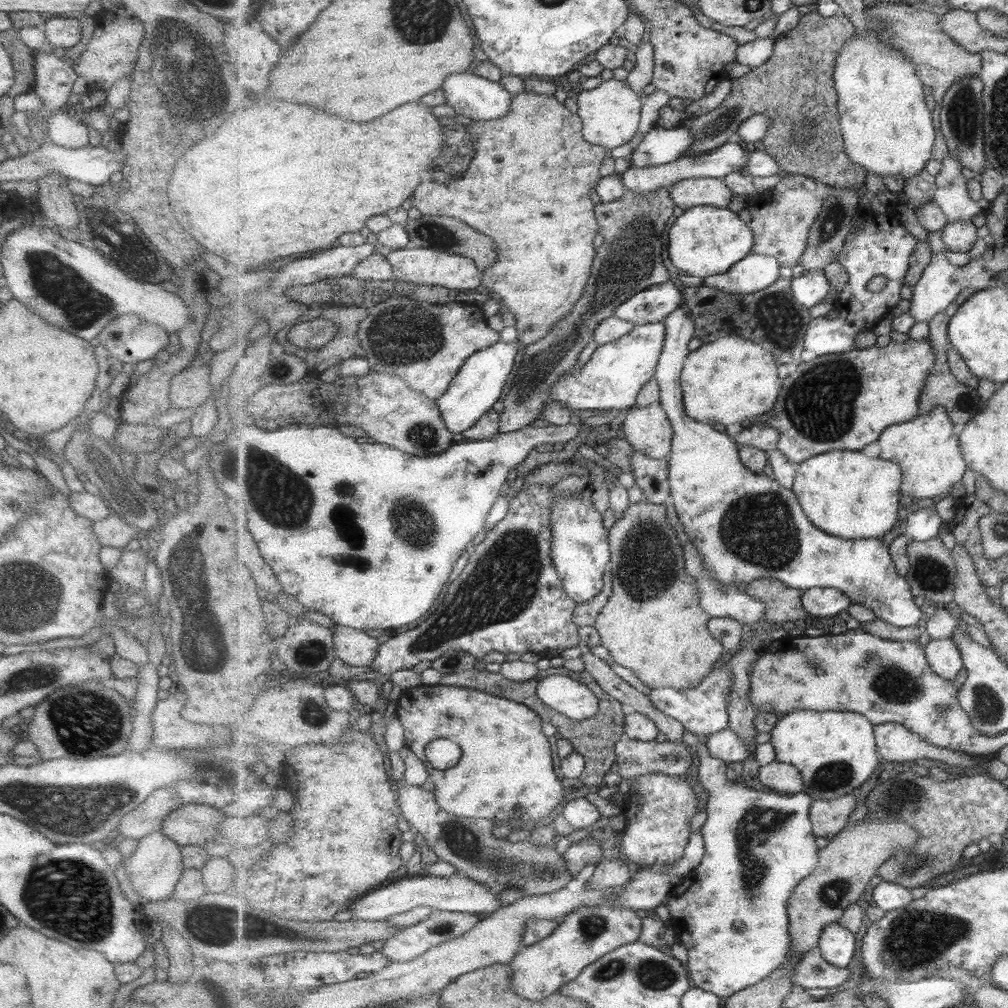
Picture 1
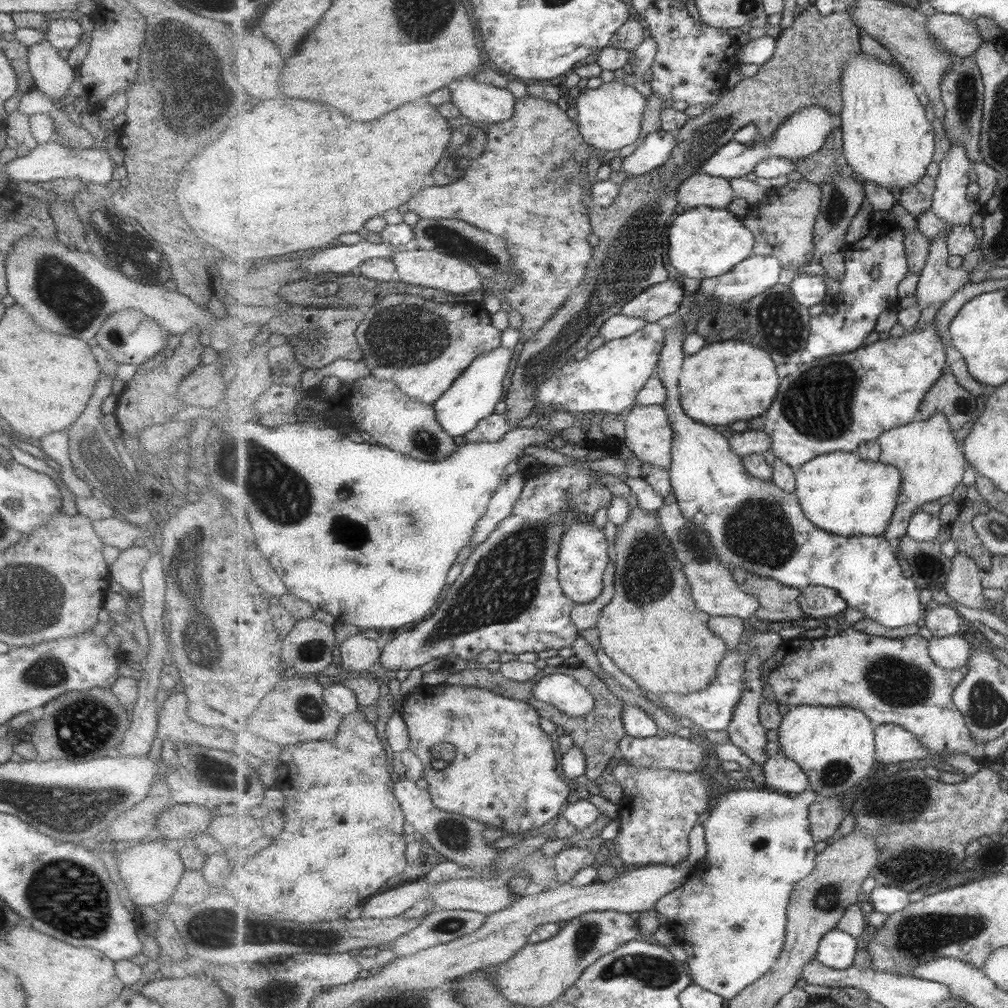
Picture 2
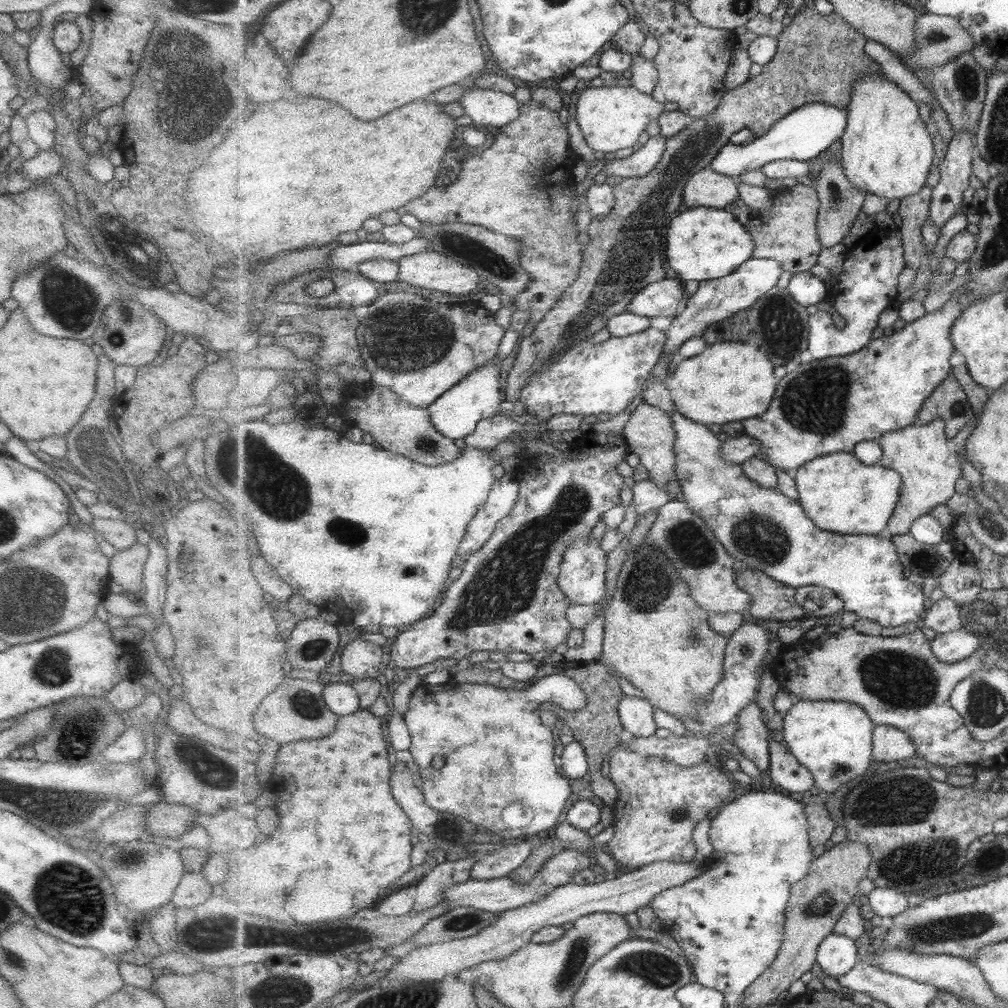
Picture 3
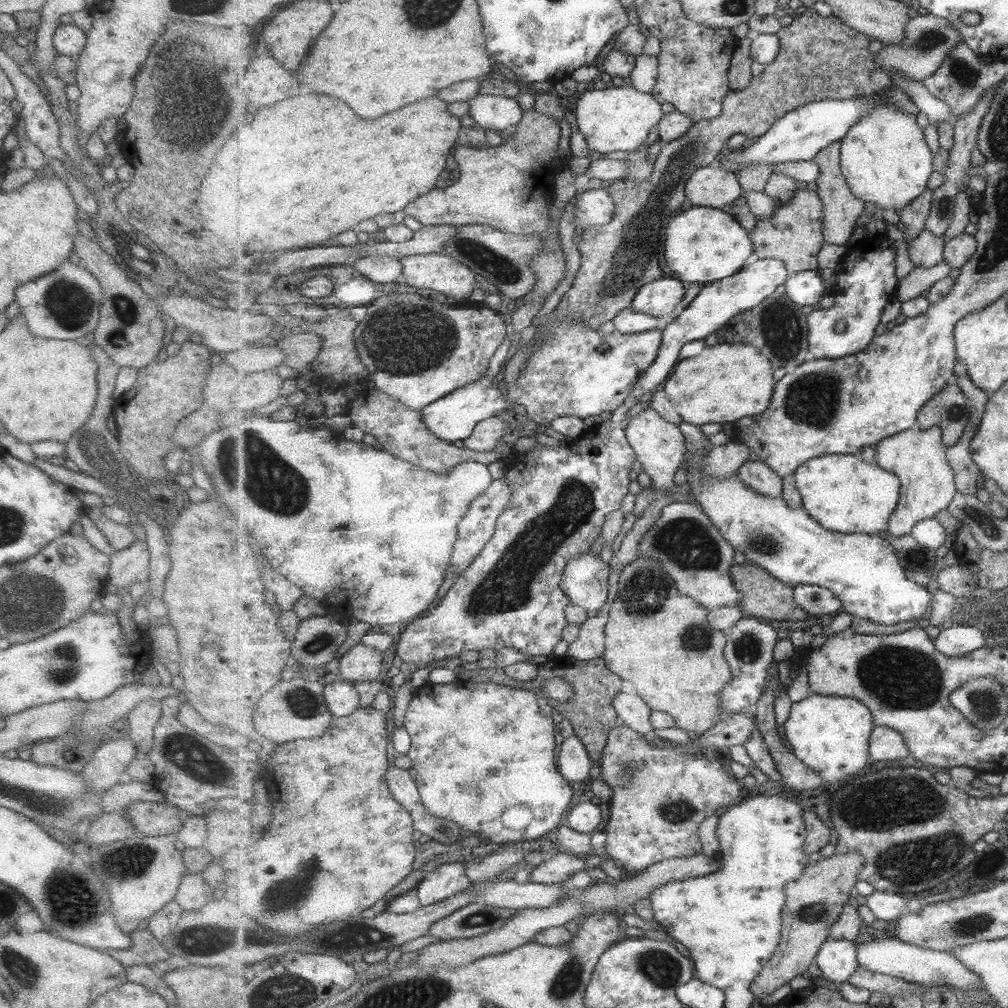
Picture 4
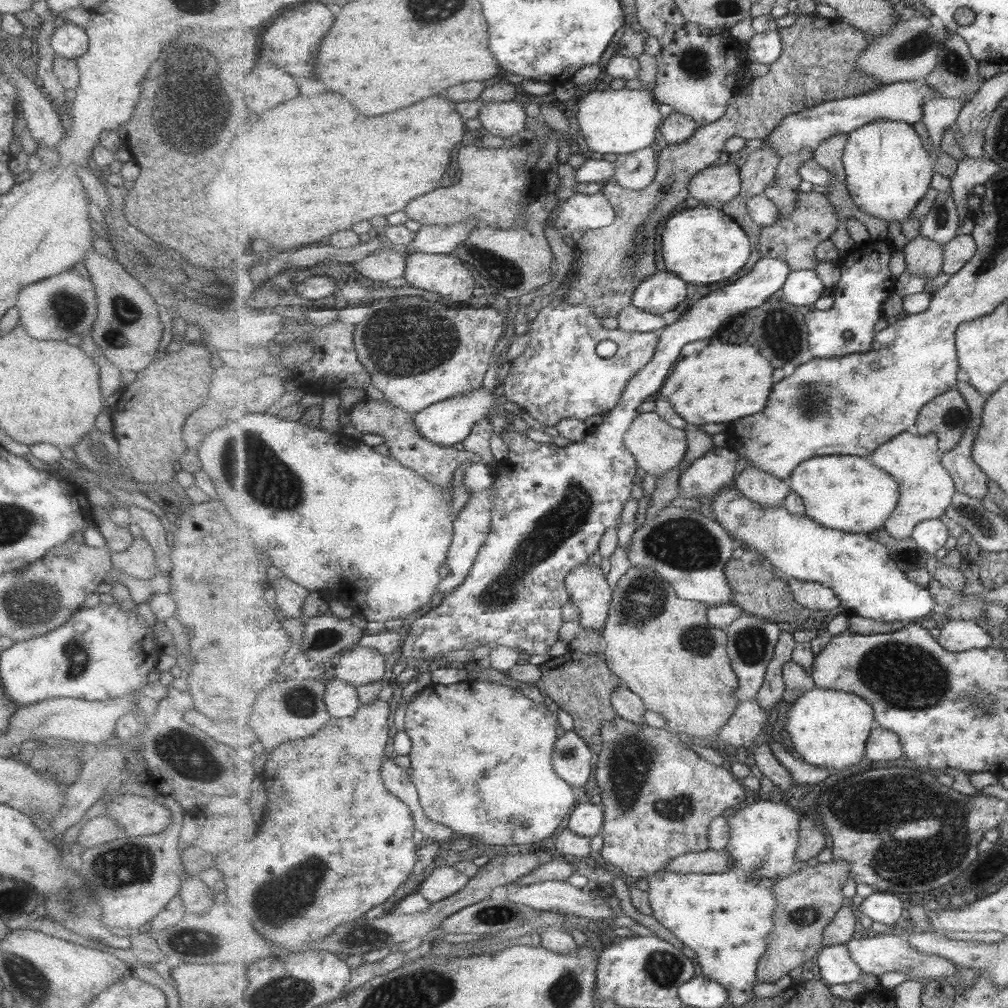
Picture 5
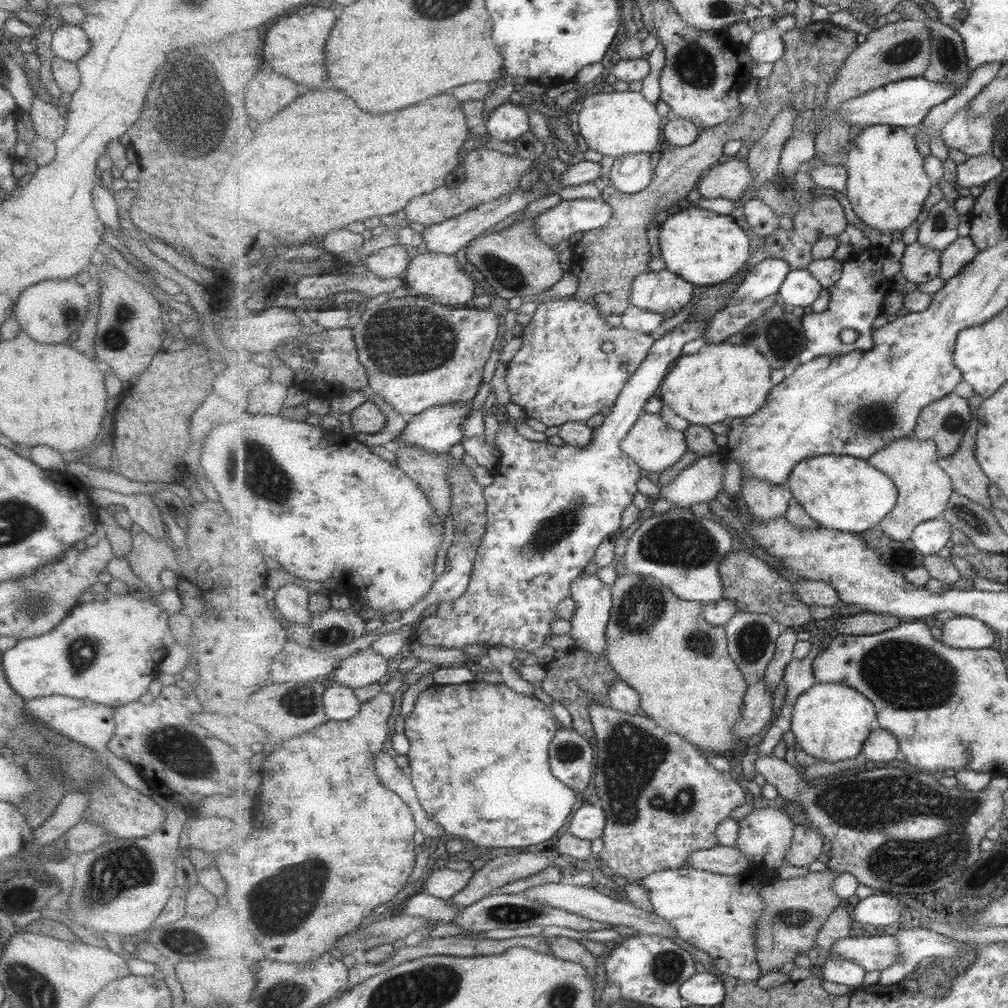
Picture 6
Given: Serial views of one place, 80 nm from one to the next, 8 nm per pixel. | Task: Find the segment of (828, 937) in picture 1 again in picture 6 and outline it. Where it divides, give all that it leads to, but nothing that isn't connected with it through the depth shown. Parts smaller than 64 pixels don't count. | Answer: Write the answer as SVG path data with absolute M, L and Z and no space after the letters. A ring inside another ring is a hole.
M828 957L821 967L822 976L835 984L846 984L855 988L862 987L866 968L845 957Z

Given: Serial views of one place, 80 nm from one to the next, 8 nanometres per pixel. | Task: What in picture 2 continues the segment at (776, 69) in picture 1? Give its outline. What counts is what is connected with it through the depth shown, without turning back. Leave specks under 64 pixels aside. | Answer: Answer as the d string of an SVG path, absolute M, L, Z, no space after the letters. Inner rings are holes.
M816 7L811 8L803 16L798 16L794 26L784 29L777 39L775 54L767 64L760 67L752 77L745 77L737 86L727 89L713 106L705 109L701 115L693 117L679 130L677 149L671 153L669 161L661 169L623 182L621 193L613 206L609 208L592 206L589 210L594 235L599 240L595 247L594 258L588 265L585 281L567 299L562 310L555 314L534 338L525 341L517 367L511 377L511 386L506 394L505 413L509 424L520 426L524 418L534 413L538 407L538 402L534 401L534 392L538 392L538 385L553 378L573 358L582 355L585 348L589 346L589 342L600 334L601 327L607 320L621 313L627 303L655 284L662 284L669 280L679 281L682 278L682 274L670 264L668 242L672 224L680 211L679 200L677 200L679 186L697 174L701 166L711 159L711 156L717 154L719 148L730 144L738 130L748 124L757 123L760 126L761 139L771 141L782 124L804 108L820 106L837 116L842 114L842 72L847 59L863 51L860 28L851 14L839 8L830 15L822 16ZM841 128L833 129L829 133L827 144L807 158L793 159L795 171L804 179L819 186L833 183L837 177L854 179L862 183L863 180L851 166L844 153L844 132Z

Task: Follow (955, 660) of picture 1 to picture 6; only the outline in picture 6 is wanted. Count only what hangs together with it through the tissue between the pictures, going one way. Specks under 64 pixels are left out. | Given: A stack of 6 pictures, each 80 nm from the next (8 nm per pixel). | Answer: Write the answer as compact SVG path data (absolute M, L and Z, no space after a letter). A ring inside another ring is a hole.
M967 616L943 618L940 640L952 648L982 650L995 646L998 636L983 620Z

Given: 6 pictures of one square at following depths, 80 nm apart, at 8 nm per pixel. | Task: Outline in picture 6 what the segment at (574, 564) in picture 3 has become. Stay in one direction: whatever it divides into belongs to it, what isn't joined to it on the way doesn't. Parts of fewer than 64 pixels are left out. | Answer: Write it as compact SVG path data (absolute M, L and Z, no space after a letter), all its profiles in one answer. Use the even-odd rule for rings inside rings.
M581 573L572 580L571 592L576 604L575 619L573 619L572 639L575 641L574 649L583 651L589 656L603 656L608 652L607 628L610 624L614 600L612 586L605 584L596 573Z

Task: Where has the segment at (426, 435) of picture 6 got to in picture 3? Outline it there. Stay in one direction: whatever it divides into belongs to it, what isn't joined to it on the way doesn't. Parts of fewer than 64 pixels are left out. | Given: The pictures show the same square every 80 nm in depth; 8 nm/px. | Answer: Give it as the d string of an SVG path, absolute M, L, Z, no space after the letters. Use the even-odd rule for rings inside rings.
M493 359L482 364L472 372L471 376L451 388L427 409L430 410L433 424L439 429L439 432L442 432L443 436L452 440L464 440L467 436L474 434L483 419L500 414L501 402L503 402L501 363Z

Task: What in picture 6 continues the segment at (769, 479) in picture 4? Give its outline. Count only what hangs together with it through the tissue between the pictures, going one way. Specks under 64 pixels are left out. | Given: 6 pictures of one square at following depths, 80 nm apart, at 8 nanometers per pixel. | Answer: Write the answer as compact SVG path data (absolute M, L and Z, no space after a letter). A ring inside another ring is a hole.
M757 477L742 479L739 498L755 519L768 521L783 516L787 512L794 497L789 486Z

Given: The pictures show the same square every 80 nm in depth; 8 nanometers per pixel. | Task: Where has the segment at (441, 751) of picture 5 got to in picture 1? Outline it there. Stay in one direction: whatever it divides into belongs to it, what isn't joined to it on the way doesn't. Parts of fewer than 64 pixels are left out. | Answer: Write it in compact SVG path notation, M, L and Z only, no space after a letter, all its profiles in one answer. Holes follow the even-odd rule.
M422 685L405 689L397 701L396 716L405 727L406 746L426 763L430 780L435 784L439 806L448 813L465 818L488 818L498 824L512 824L515 827L530 827L542 824L545 818L565 798L563 783L553 768L553 750L543 734L542 717L527 705L497 698L479 690L457 686ZM437 738L449 738L463 748L459 766L451 770L439 770L427 762L425 746Z

